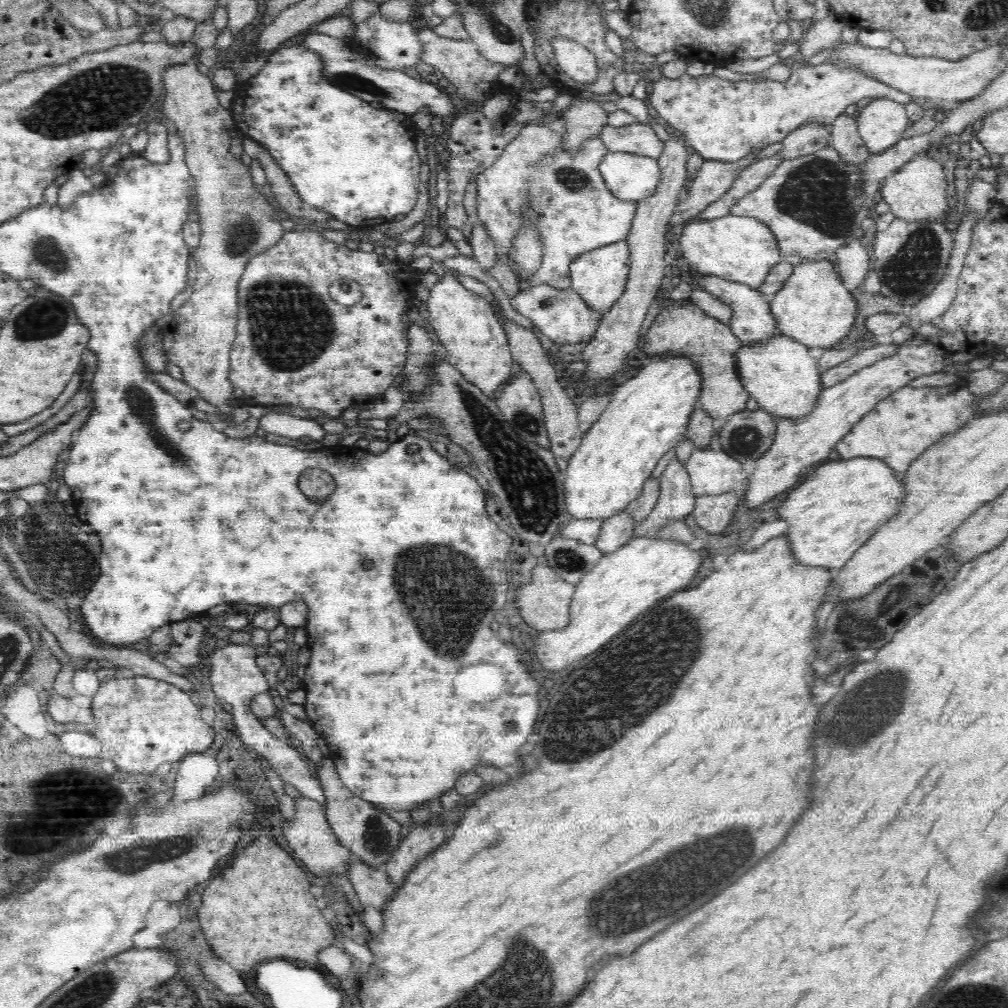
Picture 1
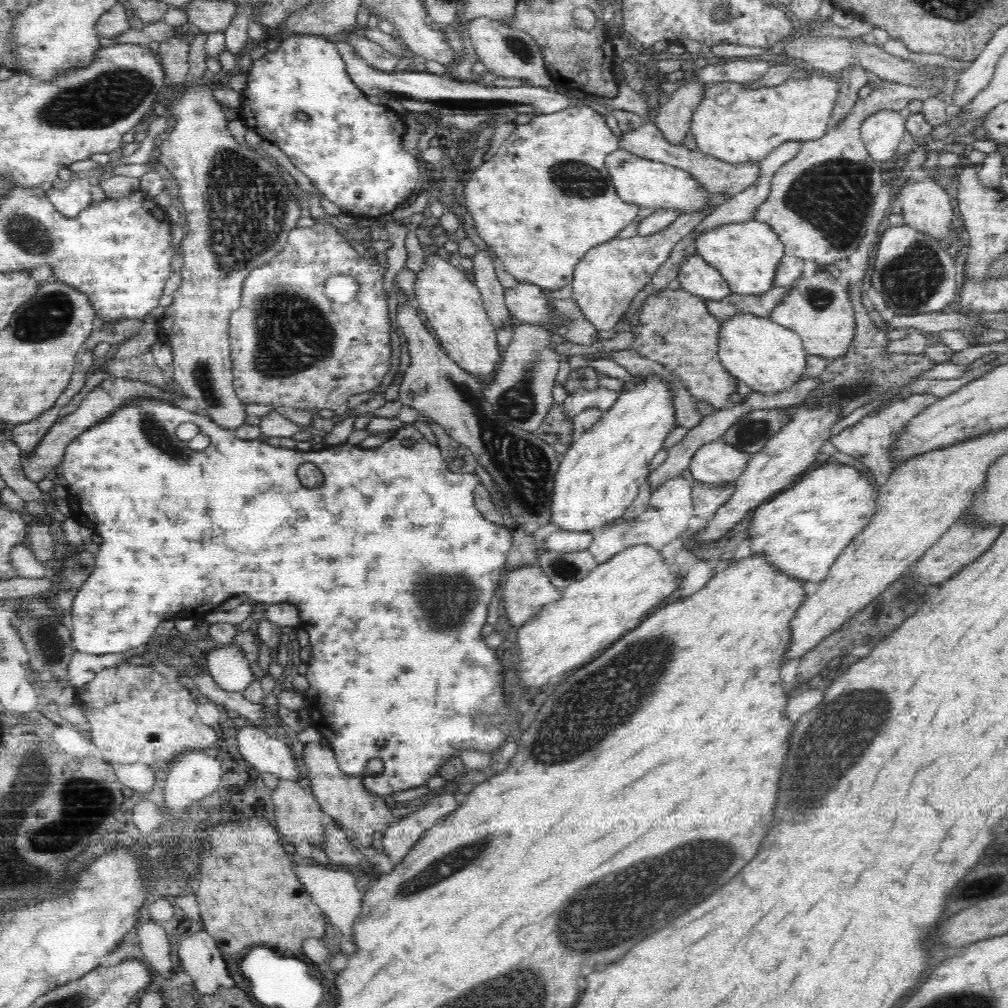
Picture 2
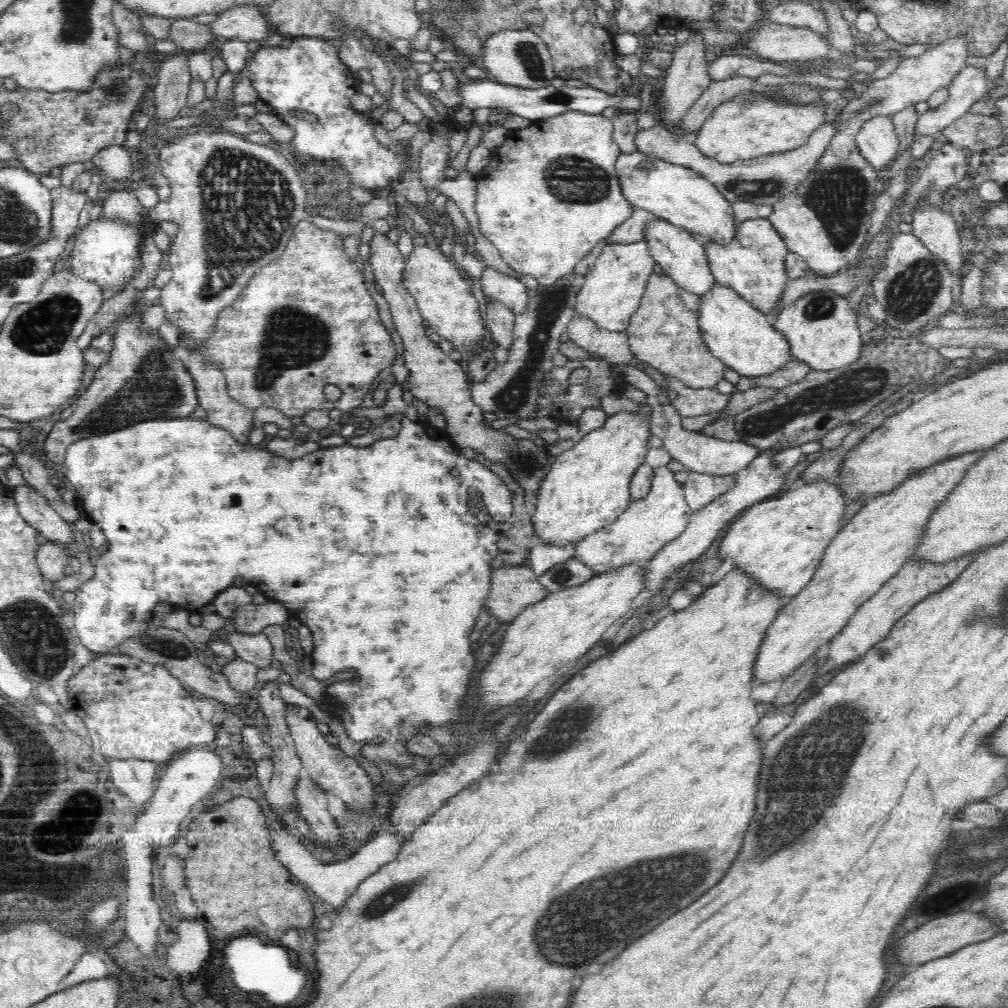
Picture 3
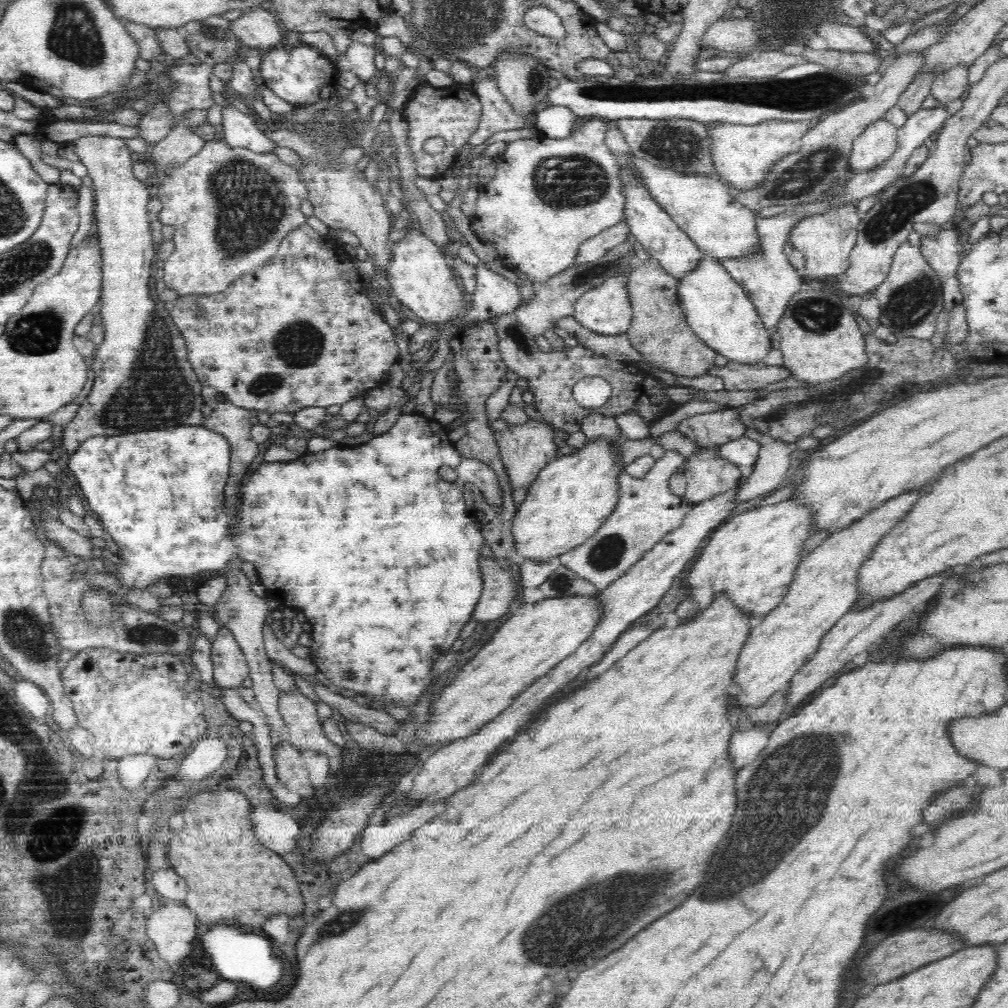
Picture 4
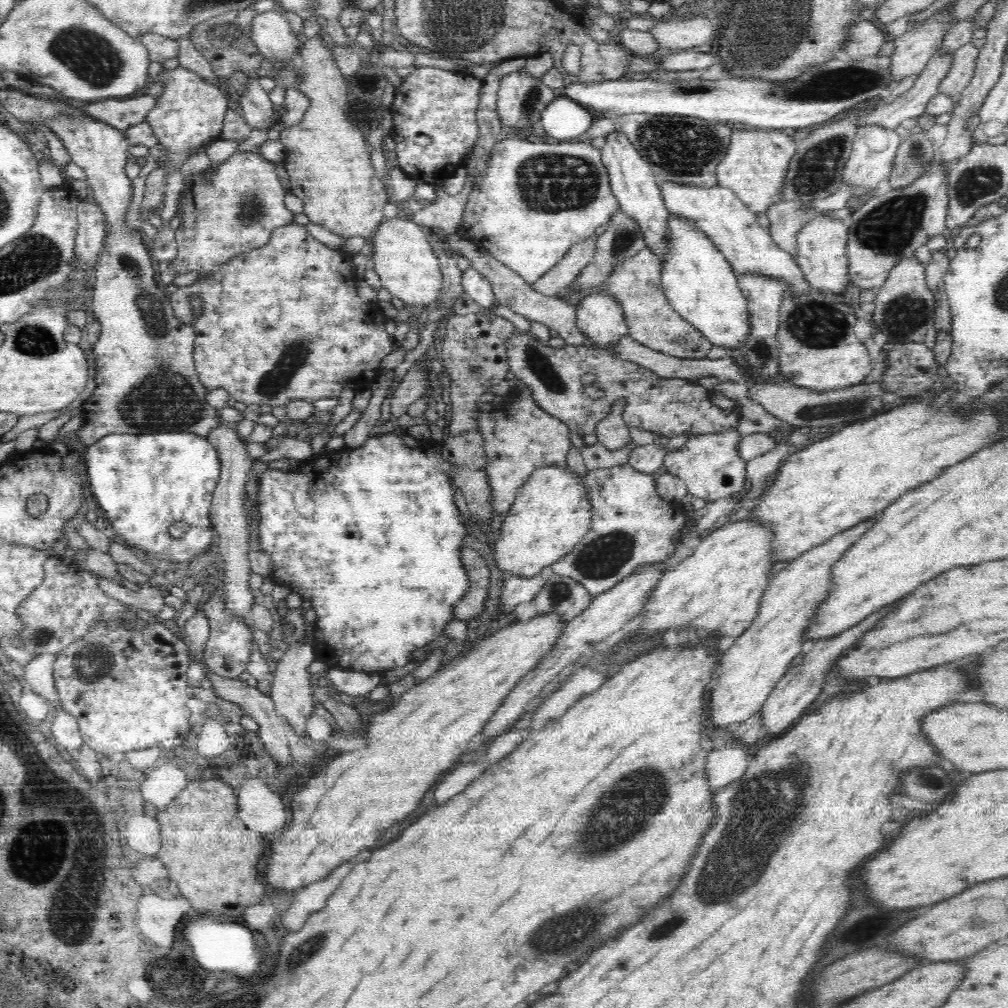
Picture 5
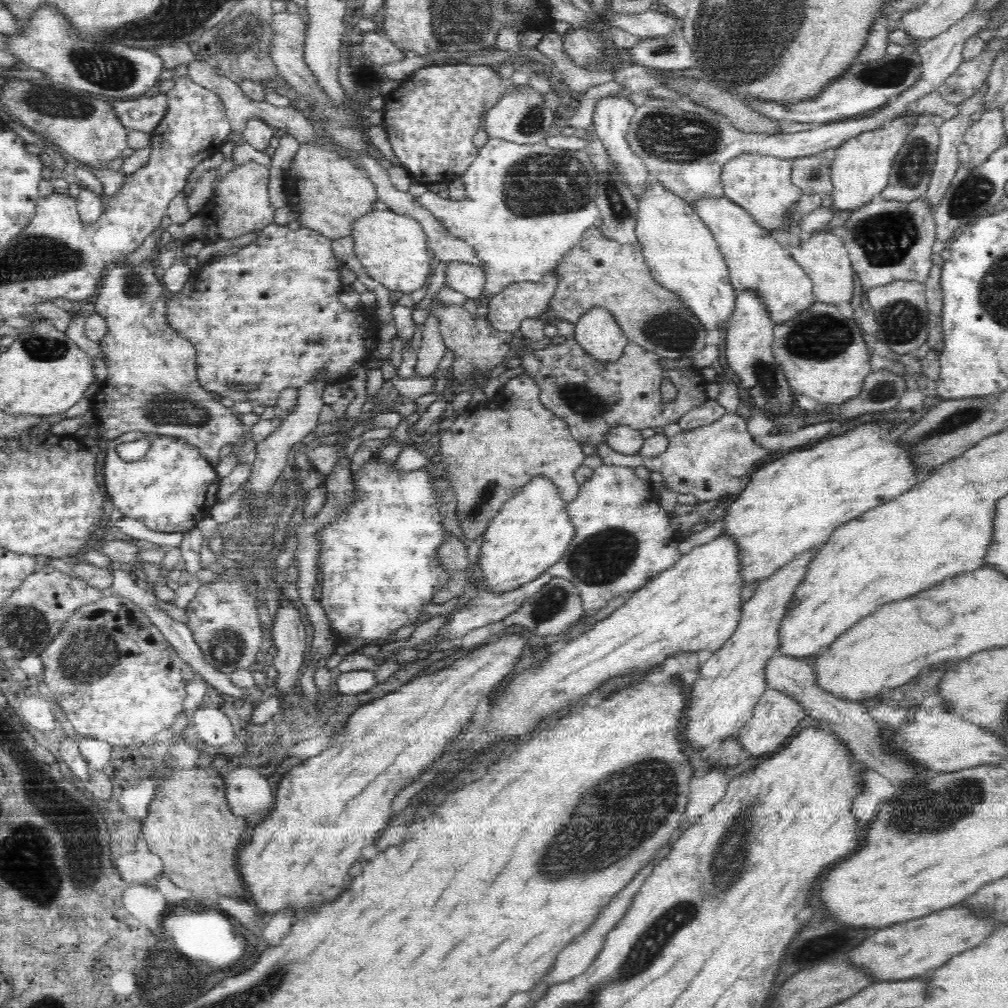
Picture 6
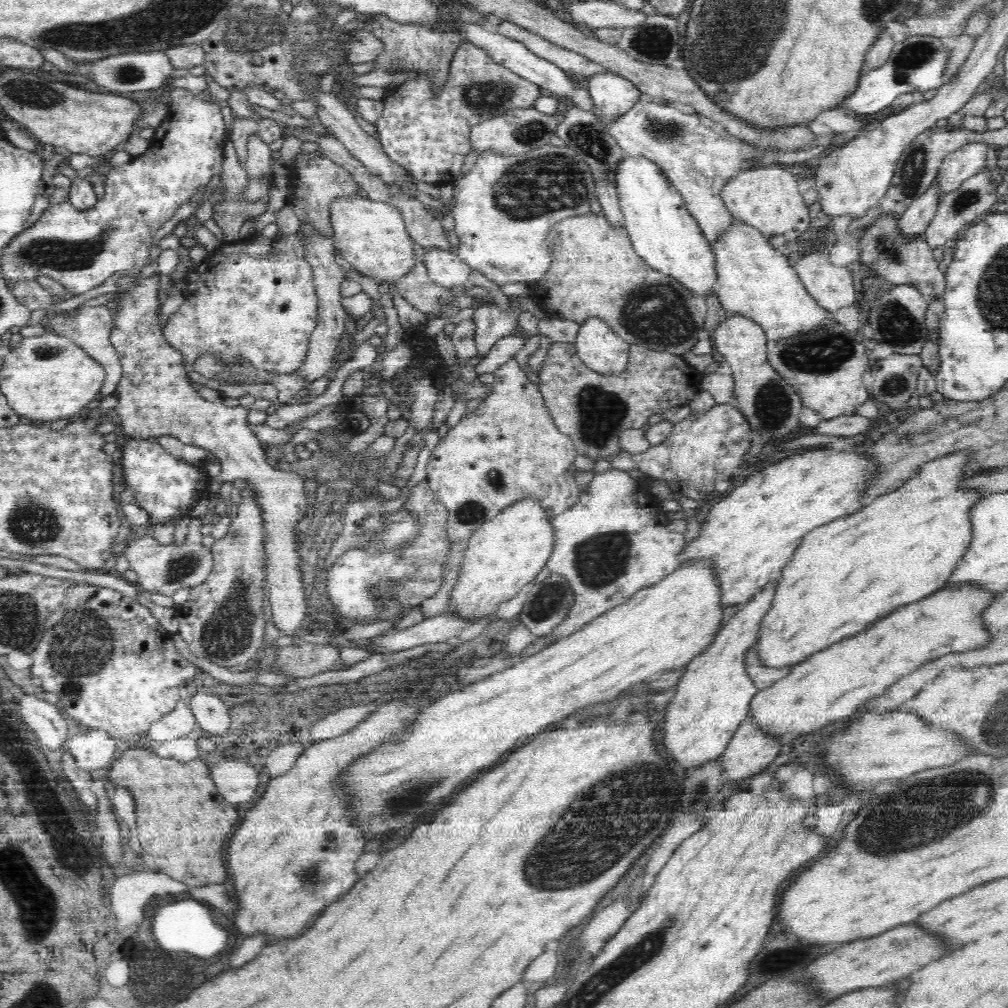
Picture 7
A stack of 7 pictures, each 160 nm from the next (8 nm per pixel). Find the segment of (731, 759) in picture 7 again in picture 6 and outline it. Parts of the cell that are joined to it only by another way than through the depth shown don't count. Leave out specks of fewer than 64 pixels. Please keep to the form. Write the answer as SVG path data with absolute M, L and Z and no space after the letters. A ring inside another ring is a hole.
M768 688L760 696L751 718L739 730L736 740L740 741L740 746L744 749L747 758L750 756L760 758L762 754L778 750L780 744L784 744L794 734L794 727L798 726L800 720L806 715L804 707L794 697Z

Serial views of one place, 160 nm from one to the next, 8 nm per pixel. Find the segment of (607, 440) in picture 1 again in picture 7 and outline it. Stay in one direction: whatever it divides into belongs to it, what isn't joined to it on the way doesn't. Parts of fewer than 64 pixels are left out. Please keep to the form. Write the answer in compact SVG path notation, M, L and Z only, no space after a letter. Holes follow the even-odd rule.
M518 501L507 506L494 518L487 520L468 538L468 548L464 550L460 578L452 594L452 613L458 618L482 618L498 611L500 600L510 600L532 581L547 565L554 533L540 501Z

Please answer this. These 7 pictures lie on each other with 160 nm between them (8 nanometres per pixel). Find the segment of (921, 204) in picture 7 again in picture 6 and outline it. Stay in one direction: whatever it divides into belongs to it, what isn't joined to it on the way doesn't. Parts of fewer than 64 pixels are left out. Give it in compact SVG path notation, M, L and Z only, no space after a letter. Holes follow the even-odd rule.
M988 79L970 98L956 107L958 114L955 117L950 117L937 129L939 131L938 154L929 190L924 196L932 208L935 208L935 204L948 191L957 174L960 144L962 144L964 134L973 124L970 116L976 111L982 111L984 102L986 102L984 99L986 92L988 92Z

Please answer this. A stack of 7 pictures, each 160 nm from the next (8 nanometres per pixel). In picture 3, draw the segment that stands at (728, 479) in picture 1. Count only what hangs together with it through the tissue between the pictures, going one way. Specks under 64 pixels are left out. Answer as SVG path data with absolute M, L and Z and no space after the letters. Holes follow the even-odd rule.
M611 364L611 370L616 374L623 374L628 384L646 394L645 404L651 406L650 415L650 432L662 440L662 447L672 455L672 459L681 462L688 471L700 471L702 474L712 475L734 475L739 470L747 467L753 458L759 456L761 449L752 446L751 443L736 441L723 441L711 436L705 435L702 432L690 431L684 429L681 425L682 416L678 410L670 405L669 399L663 394L655 383L653 378L650 378L645 372L642 372L636 367L628 365Z

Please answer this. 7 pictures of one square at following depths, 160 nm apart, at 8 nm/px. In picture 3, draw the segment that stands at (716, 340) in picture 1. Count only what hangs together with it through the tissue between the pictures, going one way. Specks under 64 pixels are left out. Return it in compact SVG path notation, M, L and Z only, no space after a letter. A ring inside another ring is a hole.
M652 272L625 333L630 350L641 361L681 380L688 387L716 389L716 384L724 379L727 366L704 344L697 320L698 299L699 295L680 288L668 275Z

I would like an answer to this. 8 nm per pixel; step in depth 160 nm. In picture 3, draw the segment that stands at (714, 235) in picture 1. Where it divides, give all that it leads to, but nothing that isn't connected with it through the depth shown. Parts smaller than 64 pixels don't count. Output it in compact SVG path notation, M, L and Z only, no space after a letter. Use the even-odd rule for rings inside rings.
M767 218L748 219L738 224L735 237L727 245L714 242L705 243L710 270L717 283L733 288L756 309L773 318L779 312L780 297L784 287L790 282L784 268L784 260L789 253L778 231Z

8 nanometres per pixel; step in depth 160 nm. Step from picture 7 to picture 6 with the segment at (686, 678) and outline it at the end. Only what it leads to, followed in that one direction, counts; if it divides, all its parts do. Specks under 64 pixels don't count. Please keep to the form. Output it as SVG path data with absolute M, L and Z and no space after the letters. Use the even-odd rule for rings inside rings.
M820 546L808 549L799 554L794 560L788 562L787 565L781 566L771 577L759 581L753 596L741 606L741 620L734 630L734 634L725 642L725 646L718 650L703 665L702 680L698 680L694 684L692 690L692 702L688 704L686 710L686 742L692 748L706 748L712 745L712 742L726 740L728 737L738 735L739 730L745 726L745 723L752 716L752 712L760 700L762 693L768 689L766 683L766 664L768 659L780 655L780 637L777 631L780 630L780 622L784 620L784 616L789 612L788 608L792 603L792 590L796 590L796 586L800 586L801 579L804 578L805 571L808 570L808 564L812 562L813 555L820 550Z

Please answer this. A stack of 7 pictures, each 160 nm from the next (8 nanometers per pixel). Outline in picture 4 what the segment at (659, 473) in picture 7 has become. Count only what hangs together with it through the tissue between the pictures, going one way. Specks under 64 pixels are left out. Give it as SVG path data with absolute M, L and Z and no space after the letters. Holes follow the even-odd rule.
M702 447L696 454L690 454L685 459L683 473L687 478L687 489L682 497L693 504L710 500L723 492L730 491L742 481L738 466L728 462L726 458L720 458L715 447Z

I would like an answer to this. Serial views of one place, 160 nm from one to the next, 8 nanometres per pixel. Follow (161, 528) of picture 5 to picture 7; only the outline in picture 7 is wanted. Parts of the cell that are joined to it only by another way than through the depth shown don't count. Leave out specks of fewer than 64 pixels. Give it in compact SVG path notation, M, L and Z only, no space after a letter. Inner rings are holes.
M131 439L126 444L120 445L119 450L122 460L122 478L128 490L134 492L136 504L146 510L151 522L170 522L178 518L190 518L189 514L194 506L194 498L208 492L210 496L210 481L208 473L201 464L190 463L176 458L166 452L158 442L152 443L147 439Z

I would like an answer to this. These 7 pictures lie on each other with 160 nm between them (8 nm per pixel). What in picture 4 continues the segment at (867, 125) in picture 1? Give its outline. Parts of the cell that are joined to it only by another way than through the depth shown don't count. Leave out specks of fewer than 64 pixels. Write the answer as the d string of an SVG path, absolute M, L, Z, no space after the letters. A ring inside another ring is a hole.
M885 119L872 122L853 142L849 168L864 174L882 165L896 151L899 129Z

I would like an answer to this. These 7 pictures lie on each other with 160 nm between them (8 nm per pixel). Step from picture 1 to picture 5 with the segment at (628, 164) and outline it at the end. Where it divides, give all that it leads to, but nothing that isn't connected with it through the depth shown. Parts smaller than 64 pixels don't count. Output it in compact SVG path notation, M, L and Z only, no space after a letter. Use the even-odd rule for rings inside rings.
M663 182L660 183L660 191L669 214L695 222L695 226L707 234L716 249L724 254L734 274L754 273L784 280L784 284L788 285L784 299L809 291L810 284L797 260L775 244L769 229L760 226L756 221L757 214L753 213L732 190L719 186L699 188L690 184Z

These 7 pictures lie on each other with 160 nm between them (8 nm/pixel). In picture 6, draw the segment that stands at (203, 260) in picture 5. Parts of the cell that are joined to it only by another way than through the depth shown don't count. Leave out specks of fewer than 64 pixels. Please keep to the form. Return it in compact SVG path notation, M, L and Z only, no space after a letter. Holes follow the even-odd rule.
M244 163L225 175L214 192L214 211L210 219L216 220L198 239L205 243L218 240L232 240L242 234L262 231L265 226L274 224L277 208L270 202L269 184L272 182L272 167L258 163Z

